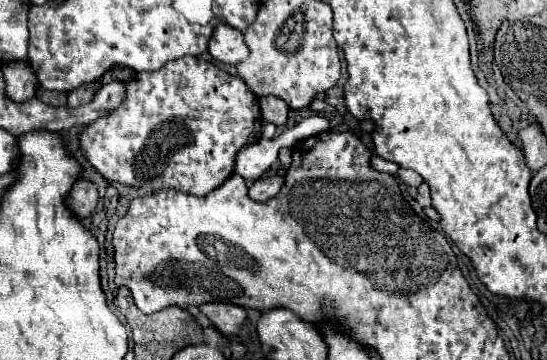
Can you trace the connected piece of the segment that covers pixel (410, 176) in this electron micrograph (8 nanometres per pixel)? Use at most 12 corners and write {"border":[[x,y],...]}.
{"border":[[398,170],[398,178],[408,186],[420,186],[422,176],[414,170]]}

